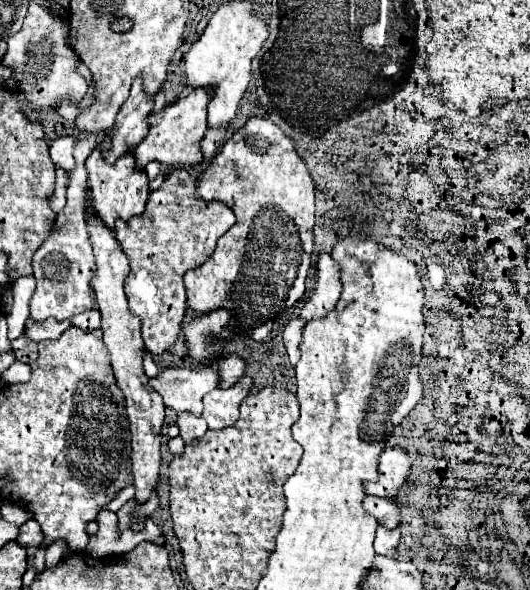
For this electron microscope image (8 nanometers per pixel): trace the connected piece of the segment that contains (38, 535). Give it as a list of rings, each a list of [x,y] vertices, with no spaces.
[[[30,519],[24,523],[24,527],[20,527],[20,535],[18,535],[16,543],[20,547],[28,549],[28,547],[38,547],[42,543],[42,539],[44,539],[44,535],[40,531],[40,525],[34,519]]]

